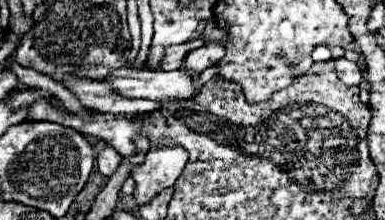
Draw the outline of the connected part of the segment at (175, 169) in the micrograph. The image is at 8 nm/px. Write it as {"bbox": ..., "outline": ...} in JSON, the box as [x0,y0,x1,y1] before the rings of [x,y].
{"bbox":[133,146,187,204],"outline":[[[155,146],[147,152],[145,162],[133,170],[137,184],[135,198],[139,204],[155,198],[161,190],[171,188],[187,164],[187,150],[183,146]]]}

